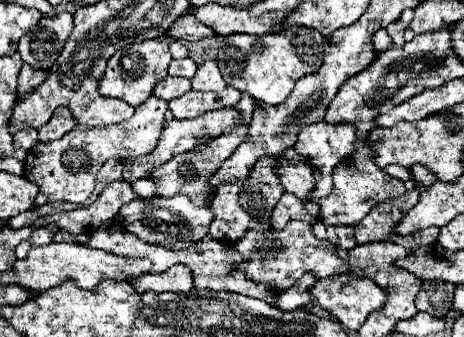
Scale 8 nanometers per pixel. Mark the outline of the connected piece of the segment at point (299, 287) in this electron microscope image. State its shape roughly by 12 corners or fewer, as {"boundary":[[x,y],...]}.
{"boundary":[[311,272],[277,296],[281,310],[303,308],[313,302],[309,288],[317,278]]}

